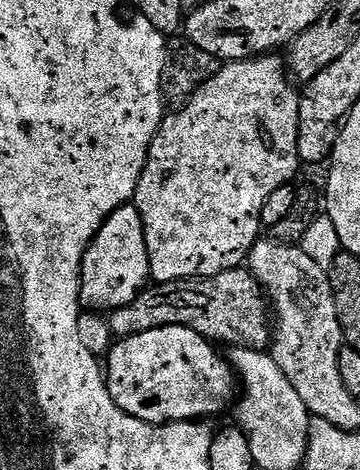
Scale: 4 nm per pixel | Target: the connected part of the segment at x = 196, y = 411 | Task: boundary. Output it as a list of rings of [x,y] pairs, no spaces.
[[[164,326],[114,341],[107,355],[107,381],[111,396],[123,412],[153,426],[163,426],[166,422],[205,420],[208,414],[221,414],[235,402],[235,371],[222,355],[222,359],[217,355],[216,349],[218,347],[210,339],[186,326]]]

